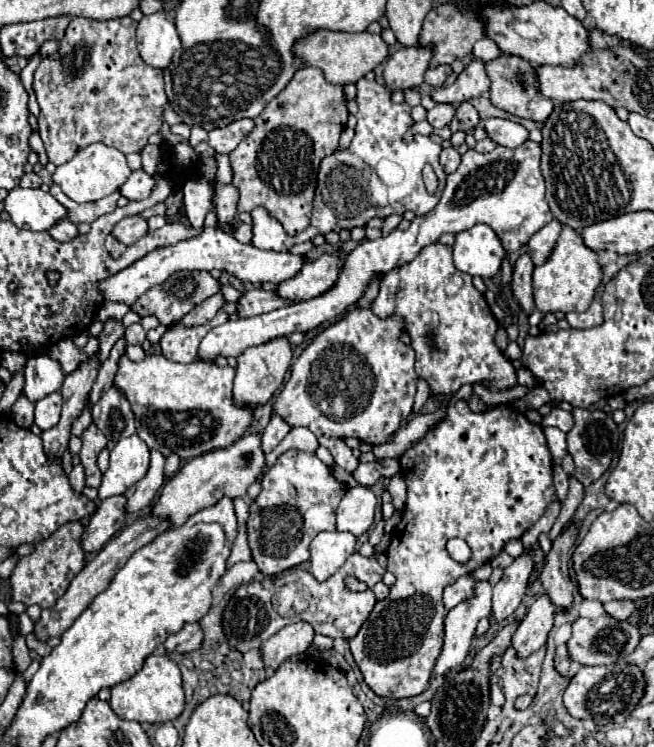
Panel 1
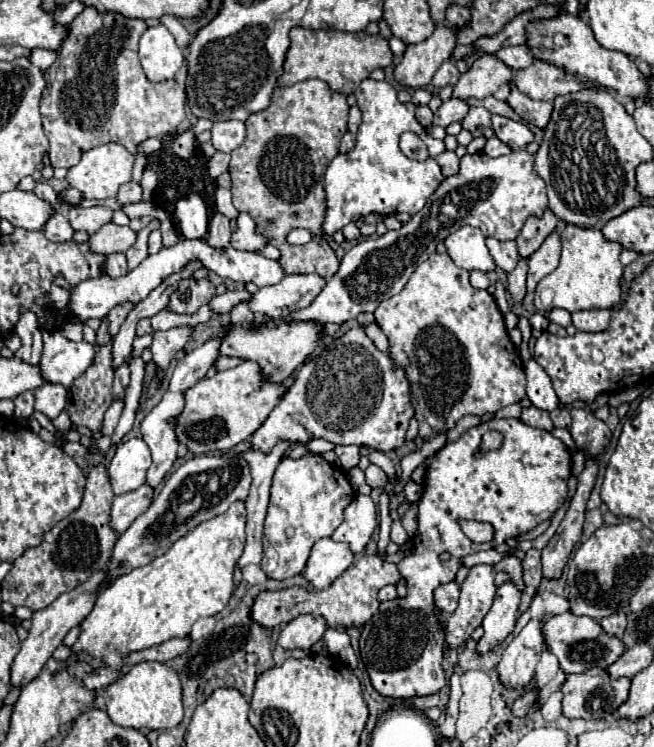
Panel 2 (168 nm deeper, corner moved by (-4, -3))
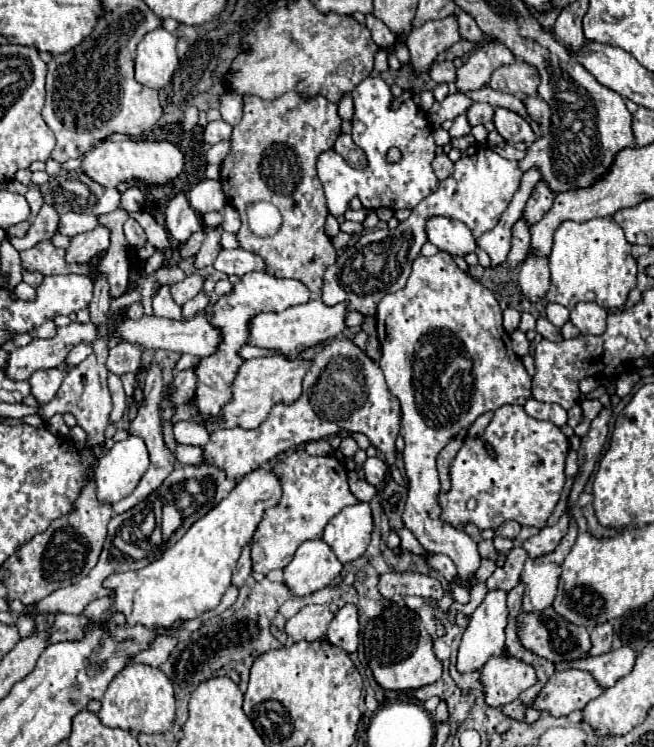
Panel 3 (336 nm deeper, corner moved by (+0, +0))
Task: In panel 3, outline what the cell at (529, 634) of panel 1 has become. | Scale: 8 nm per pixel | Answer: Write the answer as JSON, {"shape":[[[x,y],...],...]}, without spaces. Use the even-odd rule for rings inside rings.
{"shape":[[[497,656],[481,668],[481,684],[485,702],[491,708],[499,708],[513,702],[523,690],[537,684],[537,676],[535,670],[521,660],[513,656]]]}

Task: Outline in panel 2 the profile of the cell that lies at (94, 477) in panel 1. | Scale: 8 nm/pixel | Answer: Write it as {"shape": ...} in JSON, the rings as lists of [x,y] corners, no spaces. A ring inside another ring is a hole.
{"shape":[[[113,401],[111,407],[107,409],[105,417],[103,417],[103,429],[101,429],[101,435],[107,435],[107,437],[113,435],[115,425],[117,425],[117,421],[119,421],[119,417],[121,417],[121,411],[123,411],[123,403],[121,403],[121,401]]]}

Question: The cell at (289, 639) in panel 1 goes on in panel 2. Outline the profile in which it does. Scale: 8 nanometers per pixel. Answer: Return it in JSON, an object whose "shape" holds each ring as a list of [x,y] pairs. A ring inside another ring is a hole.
{"shape":[[[299,615],[291,623],[287,623],[277,639],[277,645],[285,651],[291,649],[311,649],[325,633],[327,625],[323,617],[317,615]]]}

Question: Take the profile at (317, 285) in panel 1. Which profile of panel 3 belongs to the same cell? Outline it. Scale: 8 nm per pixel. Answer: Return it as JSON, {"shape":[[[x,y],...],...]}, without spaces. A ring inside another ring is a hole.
{"shape":[[[251,272],[243,274],[237,284],[233,284],[233,290],[225,296],[221,296],[211,306],[211,324],[219,330],[221,342],[219,350],[215,354],[201,358],[195,366],[197,376],[197,388],[193,402],[197,404],[197,410],[207,416],[219,416],[223,406],[231,400],[231,382],[235,380],[235,374],[239,366],[243,364],[243,358],[239,356],[239,350],[247,344],[249,338],[249,322],[259,312],[279,312],[297,304],[305,304],[311,300],[311,292],[299,282],[299,280],[283,280],[269,276],[265,272]]]}

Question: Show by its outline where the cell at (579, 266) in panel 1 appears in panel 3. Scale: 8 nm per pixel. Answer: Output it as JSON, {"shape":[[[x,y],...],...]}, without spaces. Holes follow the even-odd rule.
{"shape":[[[595,218],[589,222],[563,222],[553,236],[553,250],[549,254],[551,288],[545,296],[547,302],[557,302],[569,310],[579,302],[597,302],[603,308],[621,308],[627,294],[637,284],[637,262],[631,256],[631,244],[625,240],[621,226],[613,218]]]}

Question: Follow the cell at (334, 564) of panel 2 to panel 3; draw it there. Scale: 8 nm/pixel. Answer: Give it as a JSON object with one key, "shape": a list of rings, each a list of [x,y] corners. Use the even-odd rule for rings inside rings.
{"shape":[[[309,540],[297,548],[293,560],[283,568],[283,582],[291,594],[309,596],[329,586],[341,568],[343,564],[323,540]]]}

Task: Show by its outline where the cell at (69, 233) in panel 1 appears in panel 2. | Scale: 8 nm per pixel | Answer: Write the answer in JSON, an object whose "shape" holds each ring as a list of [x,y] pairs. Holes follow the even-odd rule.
{"shape":[[[53,213],[53,215],[51,215],[51,219],[47,221],[47,225],[45,225],[43,233],[45,233],[45,237],[47,237],[47,239],[57,241],[57,243],[71,241],[71,239],[73,239],[73,235],[75,235],[75,231],[71,229],[71,225],[69,225],[67,217],[65,217],[65,215],[61,215],[61,213]]]}

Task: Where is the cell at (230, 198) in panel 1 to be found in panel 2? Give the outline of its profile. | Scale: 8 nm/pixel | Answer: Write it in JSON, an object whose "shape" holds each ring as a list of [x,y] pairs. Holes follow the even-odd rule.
{"shape":[[[215,213],[211,223],[209,223],[209,235],[207,235],[207,243],[211,247],[227,247],[231,239],[231,229],[229,229],[229,217],[225,217],[223,213]]]}

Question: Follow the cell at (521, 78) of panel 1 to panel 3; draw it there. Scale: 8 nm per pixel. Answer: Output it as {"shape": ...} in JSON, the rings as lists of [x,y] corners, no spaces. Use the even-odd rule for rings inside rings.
{"shape":[[[539,96],[527,98],[527,100],[525,100],[525,106],[527,106],[529,116],[531,116],[537,124],[549,128],[549,124],[551,124],[551,110],[549,110],[549,106],[547,106],[547,102],[545,102],[543,98],[539,98]]]}

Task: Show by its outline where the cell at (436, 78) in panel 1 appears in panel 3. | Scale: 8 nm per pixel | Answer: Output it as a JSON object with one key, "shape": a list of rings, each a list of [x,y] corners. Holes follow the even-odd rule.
{"shape":[[[445,60],[445,62],[441,62],[441,64],[435,64],[431,70],[429,70],[429,76],[435,80],[435,82],[445,82],[445,84],[451,84],[451,82],[455,82],[455,66],[453,66],[453,62],[449,62],[449,60]]]}

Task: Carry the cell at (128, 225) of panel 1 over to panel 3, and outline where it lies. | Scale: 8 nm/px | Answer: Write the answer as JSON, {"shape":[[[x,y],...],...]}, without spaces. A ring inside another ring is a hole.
{"shape":[[[97,226],[91,232],[83,232],[71,238],[67,246],[65,260],[69,264],[85,264],[91,262],[95,256],[109,248],[109,230],[105,226]]]}

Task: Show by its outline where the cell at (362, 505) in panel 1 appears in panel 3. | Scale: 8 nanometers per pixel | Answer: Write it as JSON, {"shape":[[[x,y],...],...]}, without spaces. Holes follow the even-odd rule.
{"shape":[[[365,502],[343,508],[325,526],[323,538],[341,564],[353,562],[367,550],[373,532],[371,508]]]}

